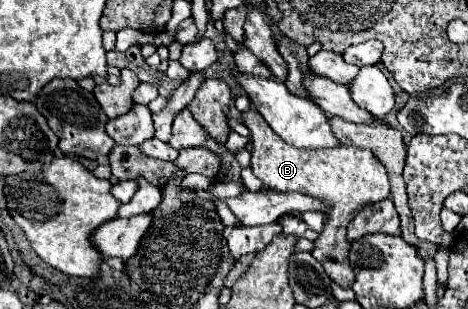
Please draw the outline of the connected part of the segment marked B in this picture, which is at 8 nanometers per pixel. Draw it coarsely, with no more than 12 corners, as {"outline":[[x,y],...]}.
{"outline":[[255,111],[251,169],[273,191],[331,205],[313,257],[353,285],[345,229],[391,195],[367,149],[297,149]]}

